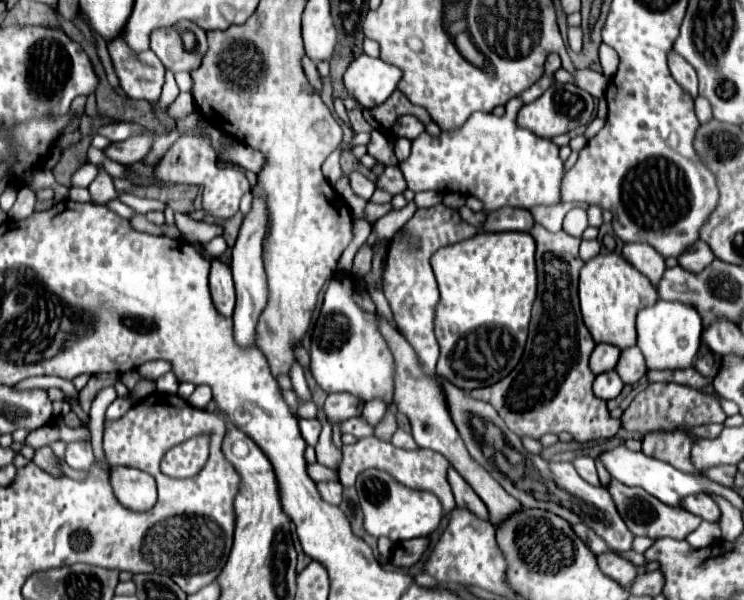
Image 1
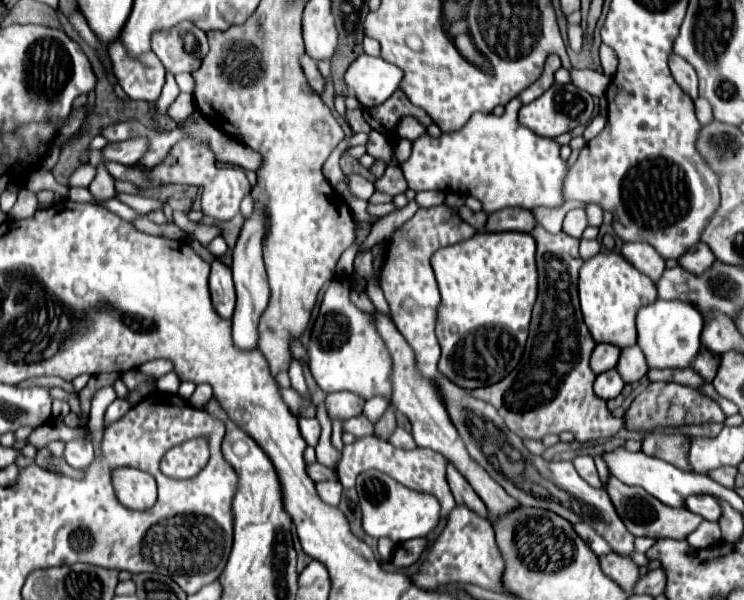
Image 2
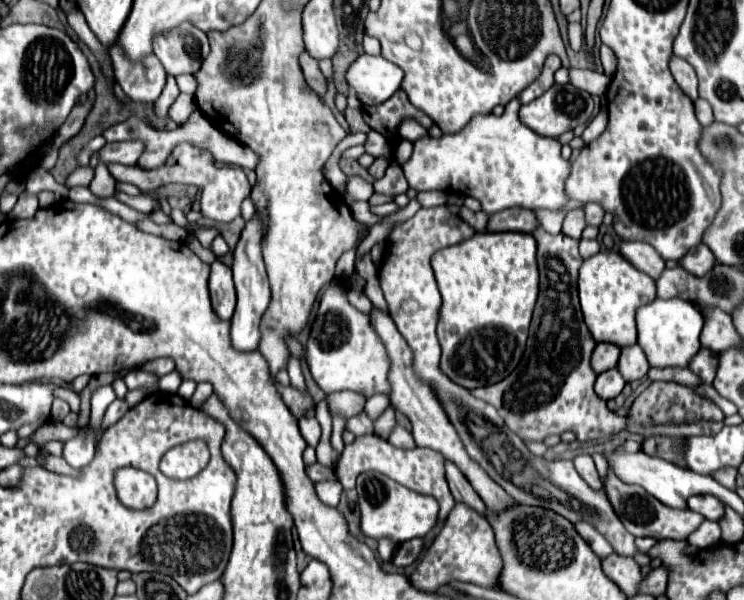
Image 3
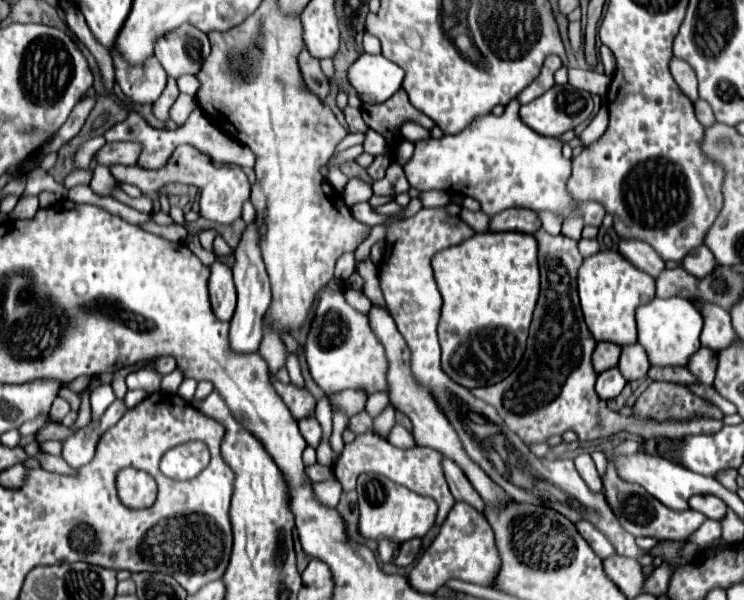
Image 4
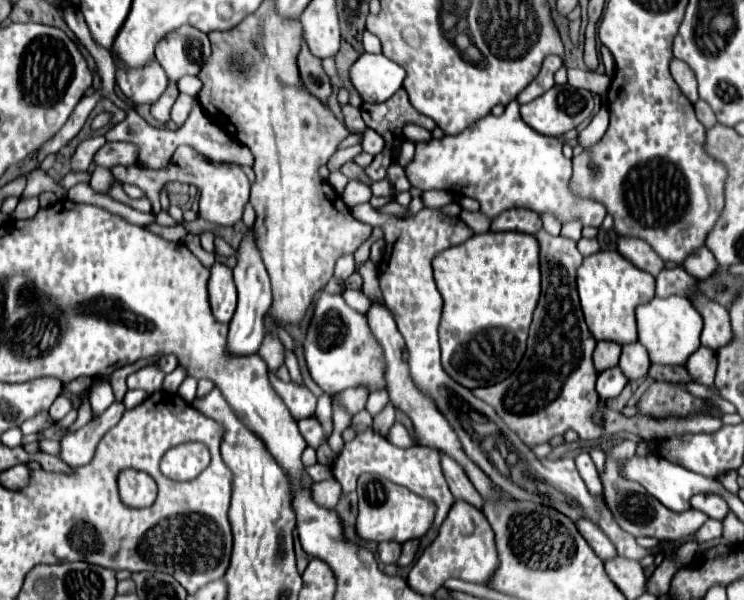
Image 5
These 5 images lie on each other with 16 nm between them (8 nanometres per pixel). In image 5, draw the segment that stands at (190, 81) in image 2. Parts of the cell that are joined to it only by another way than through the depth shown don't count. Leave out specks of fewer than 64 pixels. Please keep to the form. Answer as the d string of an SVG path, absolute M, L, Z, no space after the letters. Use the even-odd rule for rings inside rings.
M184 76L178 82L178 89L181 93L186 93L196 97L202 88L202 82L196 76Z

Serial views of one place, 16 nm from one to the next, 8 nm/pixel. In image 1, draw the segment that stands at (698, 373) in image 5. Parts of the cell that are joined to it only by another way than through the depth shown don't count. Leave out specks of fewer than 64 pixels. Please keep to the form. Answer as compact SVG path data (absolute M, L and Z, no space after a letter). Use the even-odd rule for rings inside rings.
M710 352L710 354L706 354L704 358L700 358L700 360L696 360L694 362L694 368L700 372L700 374L704 374L704 376L714 376L716 372L718 372L718 362L716 362L716 356Z

